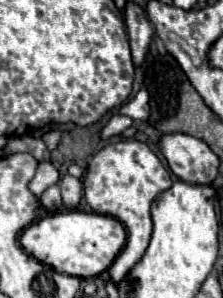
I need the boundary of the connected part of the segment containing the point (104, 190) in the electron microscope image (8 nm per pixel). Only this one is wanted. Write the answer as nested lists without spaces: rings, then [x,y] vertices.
[[[120,140],[104,146],[96,152],[88,164],[88,172],[82,178],[84,182],[84,198],[90,208],[104,216],[114,216],[126,228],[126,246],[116,256],[114,264],[108,268],[114,282],[120,282],[132,266],[142,258],[148,248],[150,234],[152,234],[152,218],[150,206],[158,198],[160,192],[172,186],[172,178],[168,170],[162,166],[160,158],[138,140]]]

